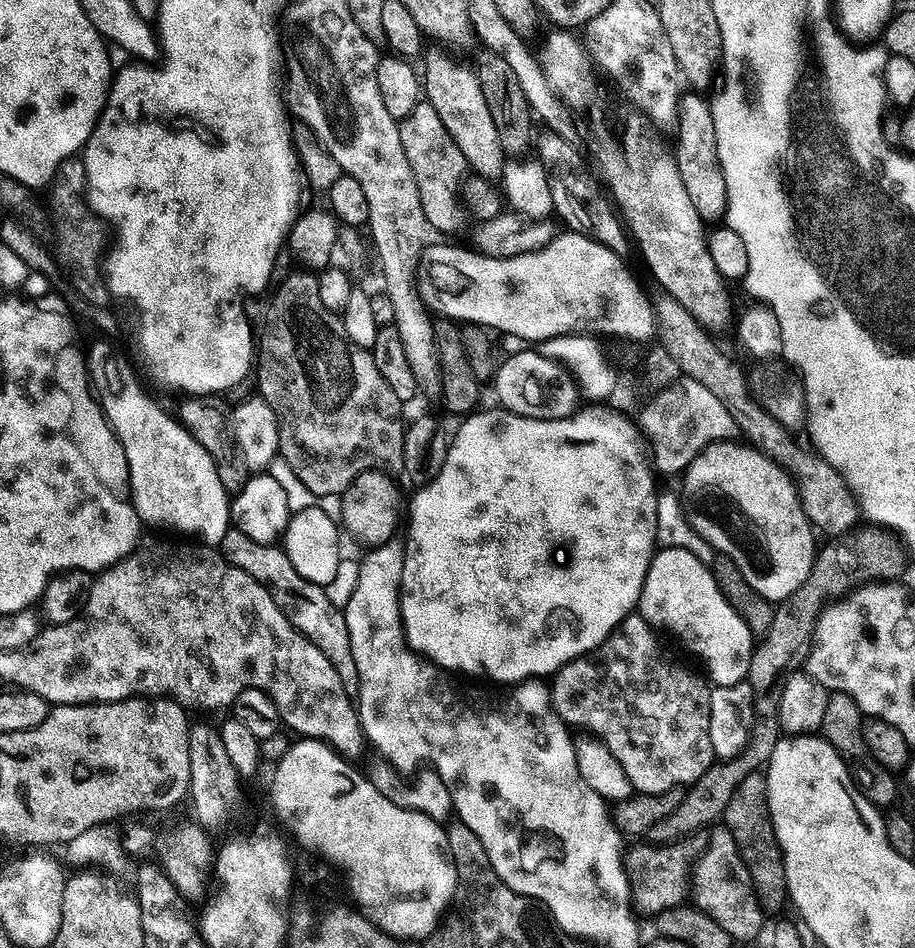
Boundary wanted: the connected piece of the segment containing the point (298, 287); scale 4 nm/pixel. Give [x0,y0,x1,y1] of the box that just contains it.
[254,270,405,498]

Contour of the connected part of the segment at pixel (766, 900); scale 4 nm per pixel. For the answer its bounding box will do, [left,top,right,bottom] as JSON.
[722,771,789,914]

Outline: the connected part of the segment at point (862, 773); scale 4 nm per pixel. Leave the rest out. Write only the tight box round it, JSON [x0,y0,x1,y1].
[820,692,897,810]

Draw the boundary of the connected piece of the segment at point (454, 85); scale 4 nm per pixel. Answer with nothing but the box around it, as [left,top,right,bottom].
[422,52,506,181]

